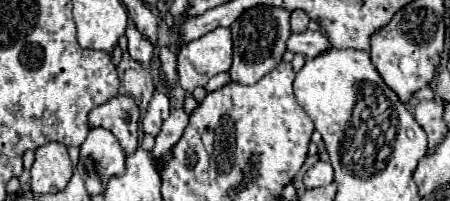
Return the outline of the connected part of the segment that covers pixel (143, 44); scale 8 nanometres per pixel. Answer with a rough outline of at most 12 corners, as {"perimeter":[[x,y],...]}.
{"perimeter":[[126,29],[128,53],[138,63],[150,63],[154,45],[136,29]]}

